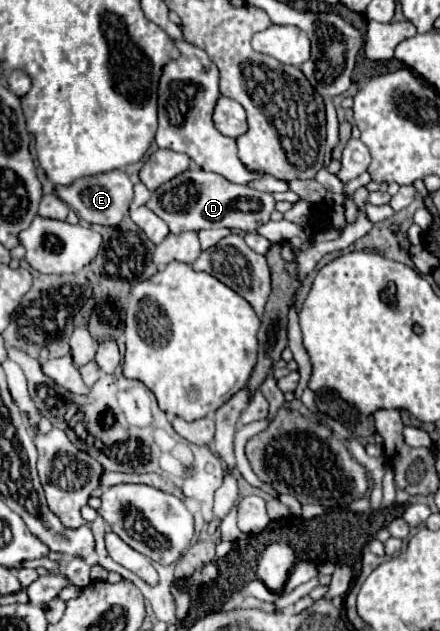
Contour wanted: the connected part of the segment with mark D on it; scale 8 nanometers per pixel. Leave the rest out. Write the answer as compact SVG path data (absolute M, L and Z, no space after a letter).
M188 169L176 175L152 191L150 201L146 203L146 207L170 227L170 233L176 235L200 229L230 229L250 233L270 219L274 205L276 201L270 193L262 193L246 185L234 185L218 173L208 173L204 169Z

